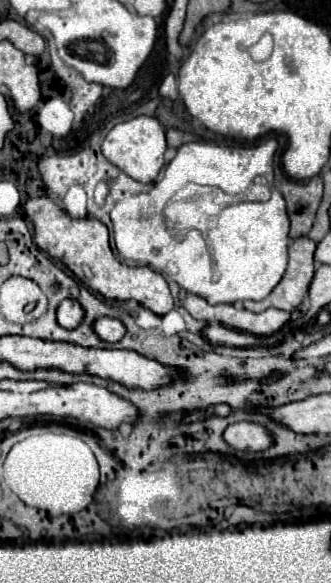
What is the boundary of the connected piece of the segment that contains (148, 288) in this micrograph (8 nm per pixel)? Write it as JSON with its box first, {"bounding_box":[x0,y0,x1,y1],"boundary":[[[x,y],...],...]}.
{"bounding_box":[25,198,173,314],"boundary":[[[33,198],[25,204],[25,212],[33,222],[35,244],[51,258],[61,260],[82,284],[107,300],[137,300],[155,314],[167,314],[173,308],[173,298],[167,280],[149,266],[125,266],[121,264],[109,246],[109,230],[95,218],[71,218],[51,198]]]}

